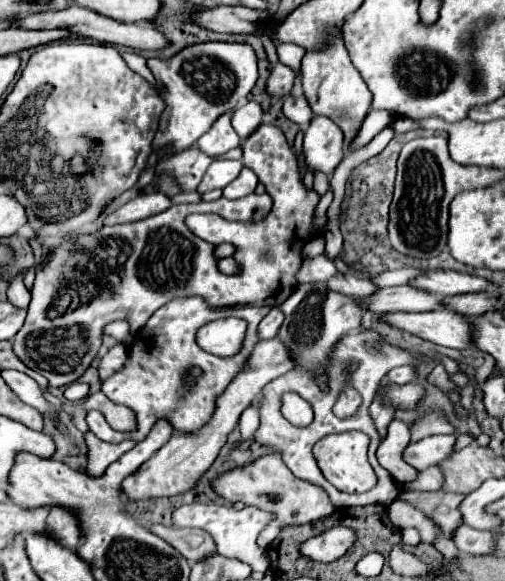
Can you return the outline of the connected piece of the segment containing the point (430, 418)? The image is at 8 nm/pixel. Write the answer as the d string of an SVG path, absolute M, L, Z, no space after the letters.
M438 411L428 413L420 421L414 423L414 427L412 427L412 441L418 441L418 439L434 435L434 433L454 433L454 427Z

